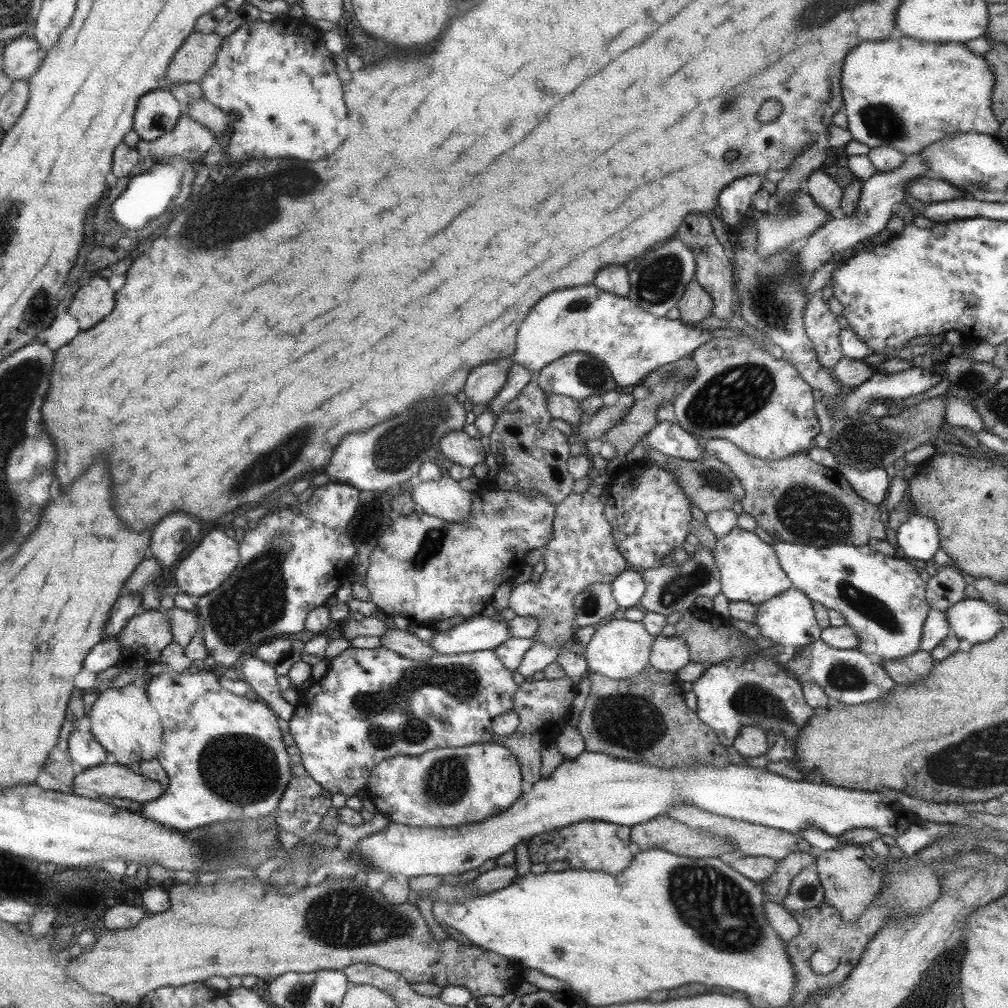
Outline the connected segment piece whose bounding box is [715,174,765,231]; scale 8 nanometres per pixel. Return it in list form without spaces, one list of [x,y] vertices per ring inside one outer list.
[[[747,174],[723,188],[717,202],[719,210],[715,211],[727,229],[731,231],[735,228],[735,224],[739,224],[745,216],[749,216],[747,210],[753,208],[751,196],[761,188],[763,180],[765,180],[764,175]]]

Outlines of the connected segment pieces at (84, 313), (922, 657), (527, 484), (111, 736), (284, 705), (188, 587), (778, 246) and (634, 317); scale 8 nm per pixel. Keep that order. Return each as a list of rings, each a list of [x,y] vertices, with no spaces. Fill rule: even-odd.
[[[95,276],[89,284],[78,287],[68,312],[79,319],[81,330],[89,330],[113,312],[117,304],[115,294],[105,277]]]
[[[915,650],[913,654],[897,660],[880,662],[895,685],[905,686],[925,681],[934,663],[930,654],[922,650]]]
[[[530,380],[505,407],[494,422],[493,431],[485,440],[487,452],[495,458],[500,472],[512,477],[523,492],[539,492],[556,505],[565,500],[573,486],[573,476],[567,470],[568,440],[563,433],[549,428],[552,420],[547,411],[546,394],[534,380]]]
[[[132,683],[120,689],[106,688],[88,711],[91,731],[97,740],[117,758],[117,762],[131,768],[139,766],[139,761],[158,758],[162,752],[162,718],[147,698],[145,690]]]
[[[252,656],[243,662],[238,673],[239,677],[244,679],[256,694],[258,700],[267,702],[267,705],[271,706],[271,710],[274,710],[279,718],[288,722],[293,716],[295,706],[282,698],[276,682],[274,665]]]
[[[213,530],[201,539],[199,546],[196,546],[183,562],[179,563],[174,571],[175,585],[181,593],[203,596],[217,589],[234,572],[235,566],[238,566],[237,560],[241,560],[241,556],[237,556],[237,544],[231,538],[227,538],[221,530]]]
[[[800,189],[791,195],[789,201],[785,201],[781,205],[771,204],[771,208],[766,211],[754,210],[751,217],[755,220],[755,226],[758,227],[758,254],[762,258],[769,258],[771,254],[783,250],[787,246],[792,246],[796,242],[801,243],[811,235],[811,232],[819,226],[823,226],[830,219],[825,210],[813,203],[811,195]]]
[[[591,284],[557,290],[557,292],[547,294],[545,298],[541,298],[539,304],[535,306],[535,310],[531,310],[531,314],[527,314],[527,322],[523,322],[523,326],[519,326],[517,344],[514,353],[509,357],[513,363],[525,367],[525,370],[529,370],[534,376],[543,366],[549,365],[556,358],[566,356],[567,353],[575,351],[591,353],[596,359],[604,362],[615,384],[626,387],[632,384],[637,385],[641,378],[644,378],[651,370],[657,369],[658,366],[687,357],[699,348],[699,345],[711,341],[711,337],[713,336],[708,331],[684,324],[681,320],[669,320],[665,317],[655,318],[628,296],[623,298],[622,295],[609,294]]]

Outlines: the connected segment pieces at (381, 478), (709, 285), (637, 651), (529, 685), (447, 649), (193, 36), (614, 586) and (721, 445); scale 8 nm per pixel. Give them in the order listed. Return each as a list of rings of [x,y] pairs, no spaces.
[[[443,394],[415,402],[411,410],[373,426],[371,430],[349,434],[339,442],[339,450],[331,454],[331,461],[322,473],[331,483],[343,483],[358,491],[383,492],[395,488],[418,472],[421,464],[435,461],[441,449],[441,440],[454,431],[461,431],[465,422],[465,408],[455,400],[456,396]]]
[[[687,214],[687,222],[683,222],[683,226],[679,226],[679,234],[677,238],[681,239],[695,256],[695,278],[714,299],[714,308],[711,315],[719,320],[729,320],[737,309],[733,302],[733,275],[731,275],[731,260],[723,253],[723,247],[713,235],[713,229],[707,219],[707,215],[703,214]]]
[[[608,618],[605,624],[594,630],[585,646],[583,659],[587,663],[587,672],[614,680],[633,678],[648,667],[653,644],[654,636],[646,630],[641,621]]]
[[[564,677],[561,679],[543,679],[519,684],[519,690],[514,694],[513,712],[519,717],[515,731],[507,736],[492,735],[490,742],[508,747],[522,765],[522,779],[529,784],[537,782],[541,777],[541,746],[552,744],[555,740],[555,732],[561,728],[561,722],[565,720],[565,714],[571,706],[575,692],[573,692],[573,680]]]
[[[475,615],[449,630],[433,629],[433,636],[427,643],[435,649],[435,654],[461,654],[480,650],[493,651],[508,638],[509,629],[505,619],[497,621]]]
[[[216,32],[191,33],[167,66],[162,87],[168,89],[171,84],[181,82],[199,83],[207,70],[215,64],[221,45],[222,36]]]
[[[625,569],[611,581],[610,585],[611,595],[621,611],[625,611],[631,606],[637,606],[639,598],[645,592],[645,583],[643,583],[641,575],[633,569]]]
[[[723,438],[707,441],[704,450],[706,454],[725,464],[740,481],[744,490],[740,502],[742,512],[755,519],[759,532],[766,539],[773,538],[813,547],[829,547],[837,544],[866,546],[871,538],[886,541],[885,526],[879,522],[881,513],[877,510],[877,505],[872,505],[855,494],[853,487],[843,479],[841,472],[815,463],[806,454],[799,452],[780,460],[767,461],[747,455],[745,451],[739,450],[739,447],[735,447],[733,443]]]

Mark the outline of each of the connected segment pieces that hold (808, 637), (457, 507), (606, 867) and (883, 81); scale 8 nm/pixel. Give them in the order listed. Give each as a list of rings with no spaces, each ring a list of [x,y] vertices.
[[[790,585],[786,592],[779,593],[777,597],[771,597],[769,601],[761,602],[755,608],[755,618],[752,624],[759,628],[757,636],[769,638],[784,649],[790,646],[810,645],[817,641],[822,634],[822,628],[818,626],[818,620],[814,616],[813,602],[803,594],[802,590]]]
[[[445,473],[438,480],[415,483],[408,494],[425,515],[445,522],[465,522],[469,518],[471,493],[461,489],[458,482]]]
[[[581,821],[578,824],[567,825],[561,829],[553,829],[549,833],[541,833],[543,838],[533,838],[525,841],[529,848],[529,860],[533,864],[567,860],[571,870],[593,870],[604,874],[617,875],[623,873],[634,860],[637,851],[631,846],[630,827],[619,826],[603,821]]]
[[[894,28],[890,36],[881,42],[863,42],[855,46],[855,50],[847,54],[842,72],[842,106],[846,114],[846,129],[853,140],[868,148],[889,146],[905,155],[918,154],[927,145],[953,134],[975,132],[995,136],[1001,128],[991,102],[993,71],[982,55],[973,54],[961,42],[922,42]]]

